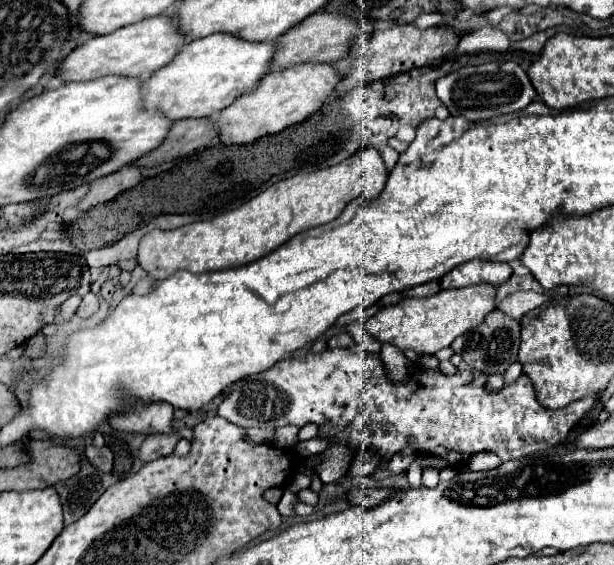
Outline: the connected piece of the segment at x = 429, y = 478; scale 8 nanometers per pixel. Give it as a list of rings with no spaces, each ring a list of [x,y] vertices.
[[[427,466],[423,468],[423,478],[421,478],[423,486],[429,486],[429,488],[435,488],[437,482],[439,482],[439,470],[433,468],[433,466]]]

